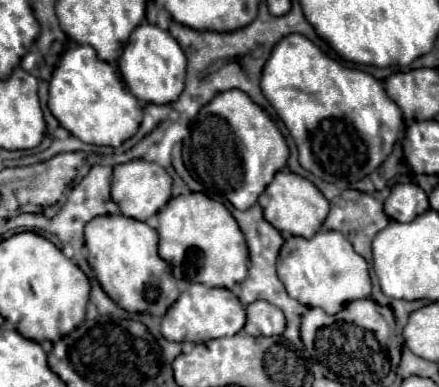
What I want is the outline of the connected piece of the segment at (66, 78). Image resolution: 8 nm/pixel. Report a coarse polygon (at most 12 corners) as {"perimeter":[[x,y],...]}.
{"perimeter":[[92,46],[62,54],[52,116],[86,144],[120,146],[142,104]]}

